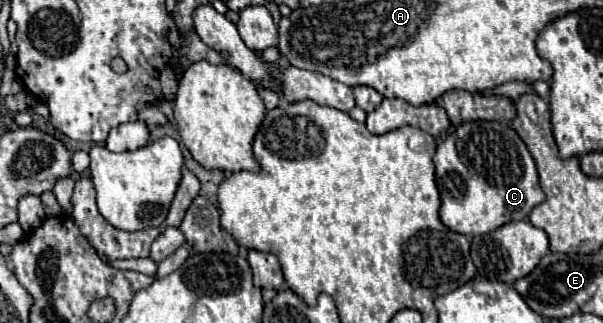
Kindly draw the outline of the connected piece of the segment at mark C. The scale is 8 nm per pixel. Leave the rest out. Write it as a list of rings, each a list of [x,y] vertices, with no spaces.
[[[471,121],[459,125],[453,135],[439,143],[433,157],[437,187],[441,193],[441,221],[455,233],[473,237],[493,233],[509,221],[527,219],[545,201],[539,187],[537,165],[509,123]]]

